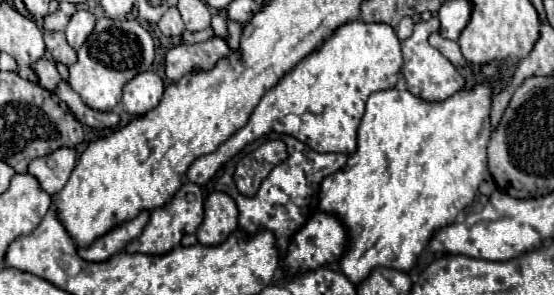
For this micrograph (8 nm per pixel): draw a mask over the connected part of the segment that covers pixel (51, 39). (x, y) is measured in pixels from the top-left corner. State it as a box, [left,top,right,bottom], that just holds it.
[45,32,77,66]

